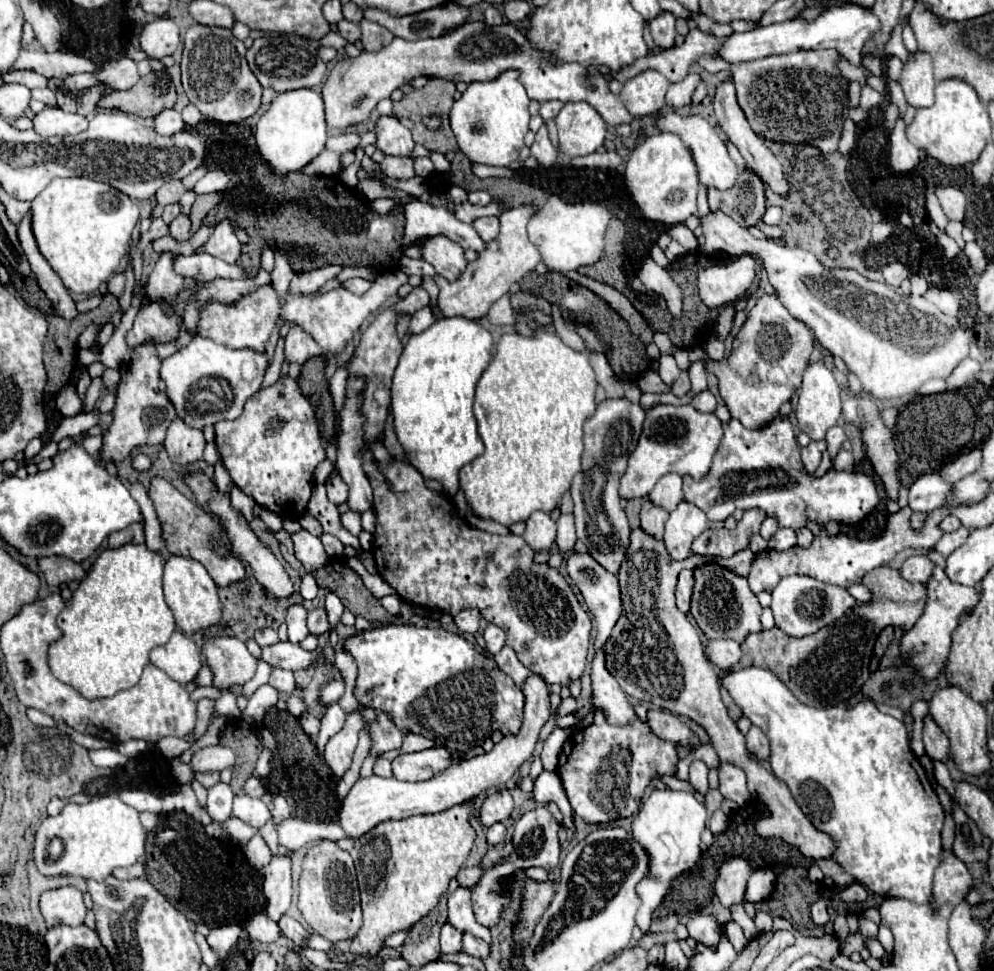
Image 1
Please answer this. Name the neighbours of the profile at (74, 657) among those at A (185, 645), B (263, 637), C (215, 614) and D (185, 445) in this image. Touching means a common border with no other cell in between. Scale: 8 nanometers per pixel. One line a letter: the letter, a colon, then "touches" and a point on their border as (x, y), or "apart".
A: touches (160, 646)
B: apart
C: touches (163, 594)
D: apart

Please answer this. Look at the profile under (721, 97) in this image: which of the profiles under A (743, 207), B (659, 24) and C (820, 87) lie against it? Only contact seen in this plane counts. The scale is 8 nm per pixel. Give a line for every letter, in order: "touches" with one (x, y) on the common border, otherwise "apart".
A: touches (758, 177)
B: apart
C: touches (750, 125)

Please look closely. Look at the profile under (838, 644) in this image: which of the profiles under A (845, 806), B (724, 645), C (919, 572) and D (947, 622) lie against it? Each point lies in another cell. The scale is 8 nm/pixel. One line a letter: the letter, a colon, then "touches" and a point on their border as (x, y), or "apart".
A: touches (787, 687)
B: touches (739, 658)
C: touches (909, 580)
D: touches (923, 610)

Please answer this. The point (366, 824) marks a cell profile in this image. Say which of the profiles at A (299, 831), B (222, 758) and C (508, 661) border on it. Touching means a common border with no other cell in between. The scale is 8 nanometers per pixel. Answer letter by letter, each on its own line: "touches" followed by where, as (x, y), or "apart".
A: touches (342, 829)
B: apart
C: touches (524, 679)

